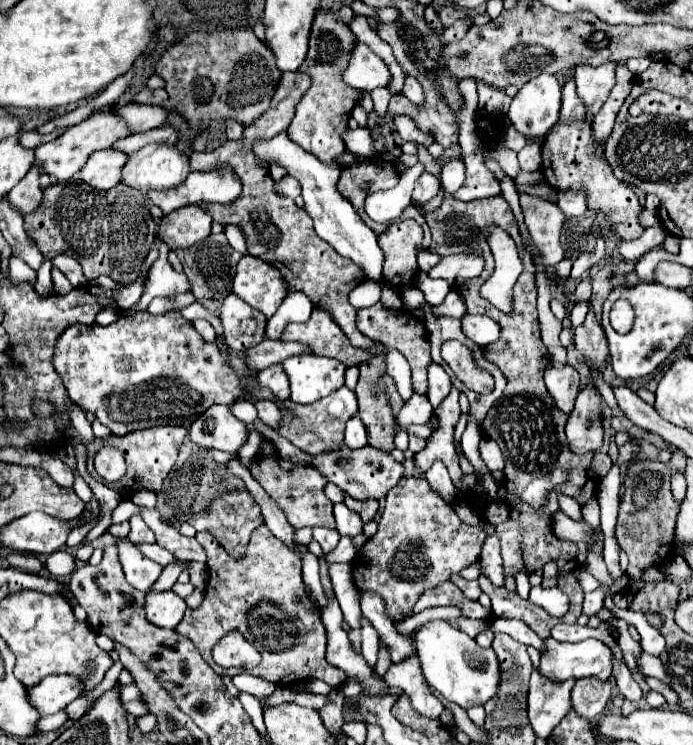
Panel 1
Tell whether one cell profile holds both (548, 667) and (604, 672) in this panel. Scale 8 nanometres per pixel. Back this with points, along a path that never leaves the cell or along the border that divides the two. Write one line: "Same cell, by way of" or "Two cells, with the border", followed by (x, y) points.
Same cell, by way of (606, 667)

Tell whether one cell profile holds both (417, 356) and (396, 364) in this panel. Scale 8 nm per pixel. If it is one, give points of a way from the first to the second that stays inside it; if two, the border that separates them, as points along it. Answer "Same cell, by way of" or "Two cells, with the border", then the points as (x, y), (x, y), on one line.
Two cells, with the border (386, 349), (397, 349), (408, 360), (408, 363), (411, 367), (412, 383), (415, 393)

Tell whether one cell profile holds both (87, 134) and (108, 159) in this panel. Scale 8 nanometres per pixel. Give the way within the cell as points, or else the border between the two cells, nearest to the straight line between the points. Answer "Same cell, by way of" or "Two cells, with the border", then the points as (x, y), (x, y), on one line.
Two cells, with the border (77, 176), (80, 172), (80, 169), (84, 167), (85, 162), (88, 160), (89, 154), (95, 153), (96, 151), (111, 148)

